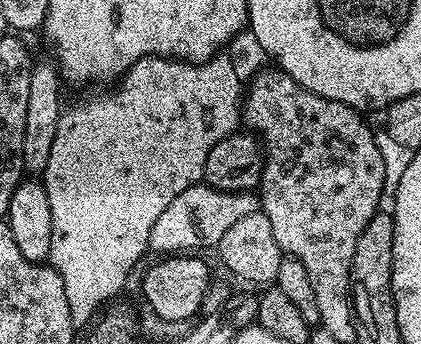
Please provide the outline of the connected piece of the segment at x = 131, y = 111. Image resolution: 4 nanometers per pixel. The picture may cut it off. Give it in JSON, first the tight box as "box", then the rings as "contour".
{"box":[43,55,243,325],"contour":[[[147,55],[144,59],[135,61],[135,65],[131,65],[131,69],[121,76],[113,89],[113,92],[109,92],[109,89],[102,90],[105,91],[102,95],[93,95],[90,99],[75,104],[74,107],[66,106],[62,110],[59,129],[51,145],[51,157],[43,172],[47,201],[51,201],[51,225],[53,226],[48,262],[59,273],[59,277],[63,277],[63,289],[67,291],[67,305],[71,305],[71,317],[77,325],[85,322],[88,324],[102,310],[103,305],[118,298],[116,295],[124,289],[133,266],[144,257],[145,251],[150,250],[151,229],[155,221],[159,221],[159,213],[163,213],[163,209],[167,209],[167,205],[171,205],[171,201],[175,201],[175,197],[179,197],[183,189],[202,182],[207,153],[211,153],[211,149],[215,149],[219,141],[234,134],[242,122],[243,80],[235,77],[235,69],[231,69],[231,61],[228,57],[214,57],[205,63],[186,63],[184,59]]]}

